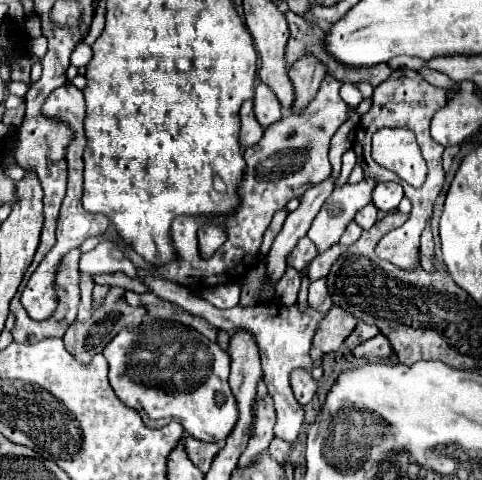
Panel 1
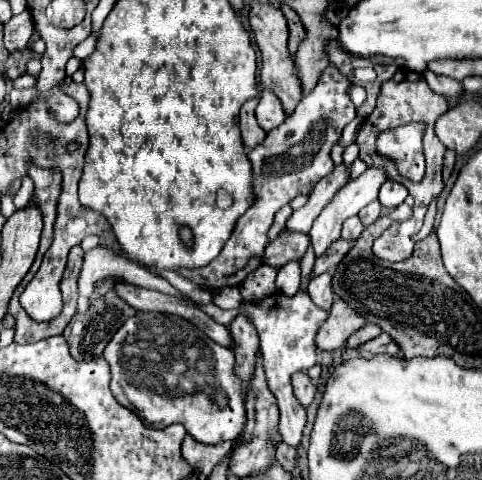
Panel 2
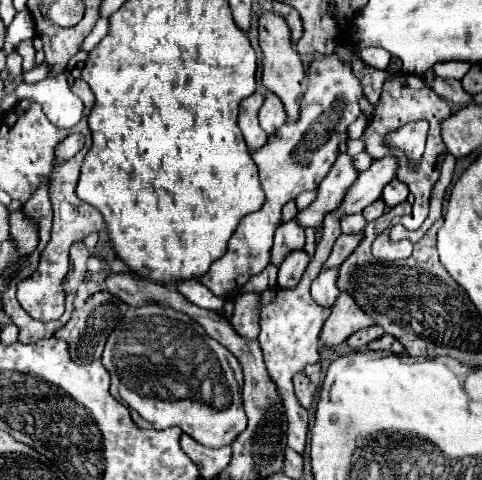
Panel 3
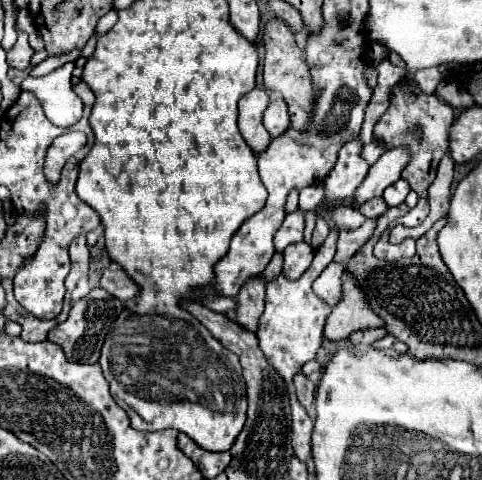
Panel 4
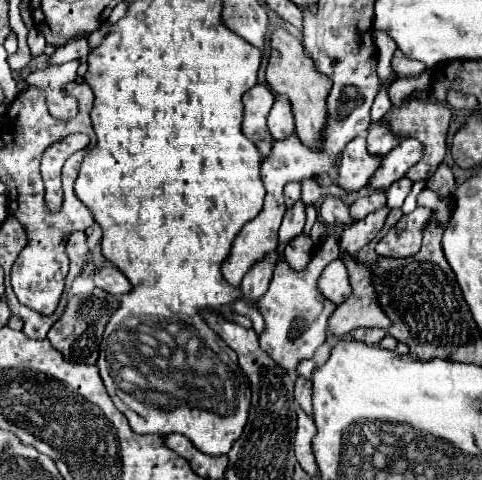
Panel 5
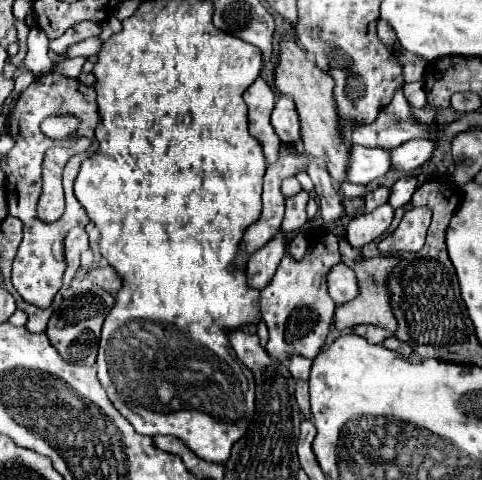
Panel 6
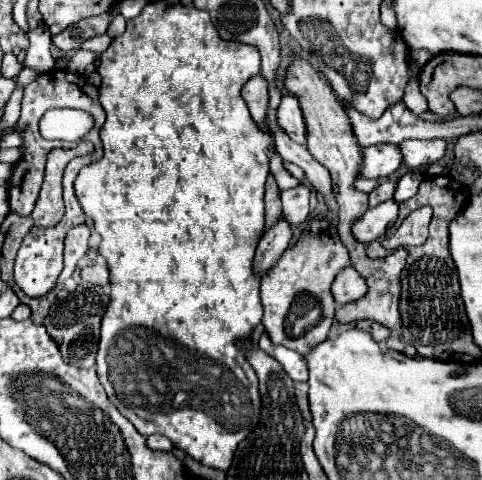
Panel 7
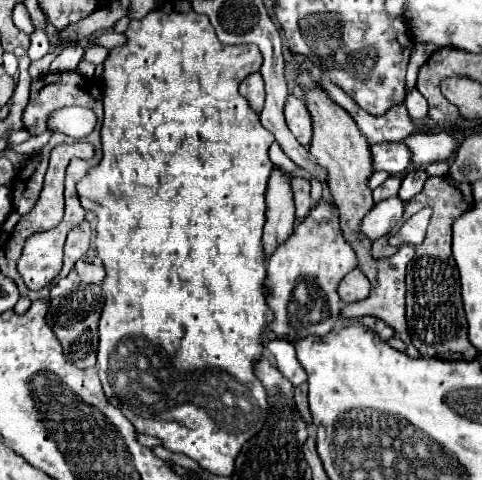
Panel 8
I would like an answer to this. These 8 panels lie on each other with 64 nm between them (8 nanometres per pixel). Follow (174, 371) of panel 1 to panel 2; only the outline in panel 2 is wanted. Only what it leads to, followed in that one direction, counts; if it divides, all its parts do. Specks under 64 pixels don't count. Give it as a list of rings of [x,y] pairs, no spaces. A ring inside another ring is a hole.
[[[140,312],[136,318],[124,322],[124,326],[114,334],[114,338],[104,348],[104,358],[110,364],[110,390],[114,398],[116,384],[126,388],[126,398],[144,422],[162,426],[180,422],[184,424],[186,432],[202,444],[220,444],[224,440],[232,442],[236,436],[240,436],[246,412],[244,400],[240,396],[240,380],[234,376],[234,354],[230,348],[208,340],[208,336],[190,320],[158,312]]]

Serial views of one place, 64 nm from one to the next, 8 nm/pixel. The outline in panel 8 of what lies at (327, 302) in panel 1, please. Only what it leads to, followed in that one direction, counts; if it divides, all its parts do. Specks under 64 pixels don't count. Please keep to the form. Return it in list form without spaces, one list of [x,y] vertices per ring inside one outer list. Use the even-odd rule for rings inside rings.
[[[358,268],[348,272],[348,276],[344,276],[344,280],[340,280],[338,284],[338,296],[344,304],[358,302],[368,294],[370,294],[370,282]]]

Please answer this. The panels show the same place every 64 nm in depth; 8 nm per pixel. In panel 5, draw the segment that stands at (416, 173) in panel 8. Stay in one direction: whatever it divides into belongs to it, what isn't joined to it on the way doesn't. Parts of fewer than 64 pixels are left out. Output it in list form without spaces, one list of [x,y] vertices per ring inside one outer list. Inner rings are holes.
[[[400,178],[396,180],[388,190],[386,190],[386,198],[388,198],[388,208],[402,208],[404,198],[408,196],[412,188],[412,182],[408,178]]]

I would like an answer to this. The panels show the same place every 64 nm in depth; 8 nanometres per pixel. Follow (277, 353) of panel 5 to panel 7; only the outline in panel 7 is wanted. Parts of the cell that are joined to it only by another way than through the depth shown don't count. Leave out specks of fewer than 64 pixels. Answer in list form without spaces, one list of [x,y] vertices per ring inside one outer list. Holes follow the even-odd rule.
[[[324,218],[312,219],[309,226],[302,232],[302,236],[298,238],[298,242],[288,248],[282,258],[278,260],[278,264],[268,272],[268,276],[262,278],[262,286],[260,286],[260,296],[262,296],[262,306],[264,306],[264,318],[262,324],[272,340],[272,344],[278,346],[286,346],[290,350],[296,350],[298,354],[308,354],[310,348],[318,342],[324,342],[328,336],[328,330],[334,322],[334,298],[330,292],[332,280],[334,276],[348,266],[348,250],[340,244],[338,240],[337,227],[331,225]],[[322,225],[322,234],[314,231],[315,226]],[[334,234],[334,236],[332,236]]]

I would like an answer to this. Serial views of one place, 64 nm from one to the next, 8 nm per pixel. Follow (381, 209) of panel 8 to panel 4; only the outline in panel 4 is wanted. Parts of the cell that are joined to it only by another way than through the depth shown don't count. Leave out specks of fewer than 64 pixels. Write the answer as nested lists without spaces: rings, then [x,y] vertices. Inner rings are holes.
[[[366,220],[358,230],[340,232],[340,238],[338,238],[338,250],[336,250],[334,262],[342,264],[344,260],[350,260],[350,258],[356,254],[356,250],[358,250],[360,246],[364,246],[366,240],[372,236],[374,224],[376,224],[376,220]]]

